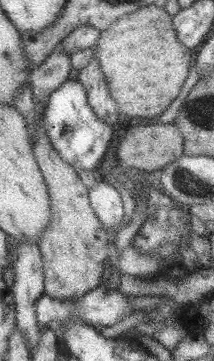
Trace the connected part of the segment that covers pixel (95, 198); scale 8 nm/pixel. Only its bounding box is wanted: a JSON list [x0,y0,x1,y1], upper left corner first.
[88,180,123,231]

